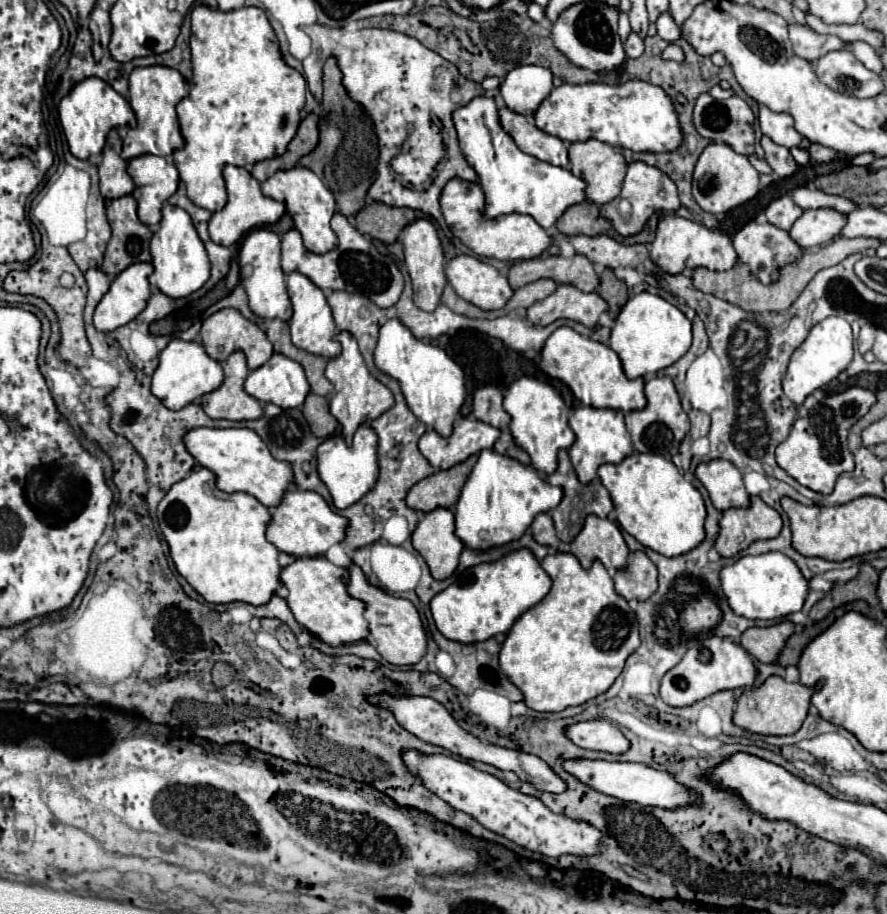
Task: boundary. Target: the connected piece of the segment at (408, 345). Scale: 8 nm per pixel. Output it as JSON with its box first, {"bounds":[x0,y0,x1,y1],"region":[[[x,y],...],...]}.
{"bounds":[374,319,466,437],"region":[[[390,319],[380,329],[380,339],[374,351],[374,363],[382,373],[390,375],[400,383],[402,395],[410,411],[426,427],[432,427],[442,437],[450,437],[452,423],[464,403],[466,389],[464,371],[442,349],[414,339],[412,333],[398,319]]]}

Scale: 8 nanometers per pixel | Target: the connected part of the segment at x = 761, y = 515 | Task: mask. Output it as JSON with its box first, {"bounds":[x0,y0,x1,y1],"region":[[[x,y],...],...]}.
{"bounds":[716,497,782,557],"region":[[[750,497],[750,507],[728,509],[720,519],[716,549],[722,557],[736,557],[750,543],[774,539],[782,531],[782,517],[760,497]]]}

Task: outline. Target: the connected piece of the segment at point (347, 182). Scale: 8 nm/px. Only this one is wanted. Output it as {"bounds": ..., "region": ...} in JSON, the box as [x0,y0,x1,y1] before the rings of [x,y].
{"bounds":[300,57,378,217],"region":[[[328,57],[324,63],[324,99],[320,115],[320,143],[318,147],[300,159],[300,165],[310,163],[316,173],[322,173],[328,189],[336,197],[338,213],[354,217],[366,205],[366,193],[378,177],[378,137],[372,119],[360,103],[356,103],[342,85],[342,71],[336,57]]]}

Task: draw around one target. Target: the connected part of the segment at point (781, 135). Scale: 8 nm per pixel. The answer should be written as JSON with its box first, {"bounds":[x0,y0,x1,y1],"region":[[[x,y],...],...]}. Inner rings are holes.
{"bounds":[758,105,802,147],"region":[[[762,105],[758,111],[758,121],[762,133],[768,135],[778,145],[796,147],[802,139],[802,135],[792,127],[792,117],[786,113],[774,113]]]}

